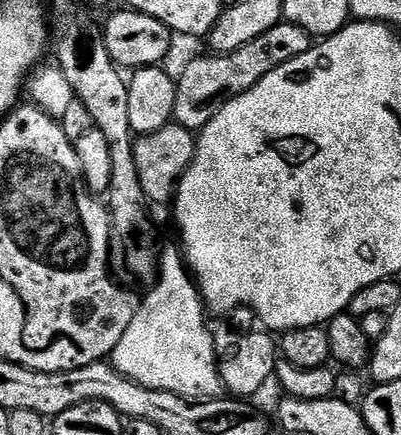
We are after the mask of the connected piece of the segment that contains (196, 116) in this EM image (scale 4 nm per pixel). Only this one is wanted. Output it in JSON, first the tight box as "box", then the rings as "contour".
{"box":[173,20,314,132],"contour":[[[282,20],[263,32],[263,36],[255,36],[251,44],[243,44],[243,48],[235,48],[230,54],[206,53],[206,58],[193,58],[181,70],[181,78],[176,79],[175,112],[173,122],[176,125],[194,132],[200,132],[213,117],[226,106],[232,98],[247,92],[267,72],[287,64],[287,60],[295,60],[295,56],[303,56],[314,46],[314,39],[303,28],[293,22]]]}

